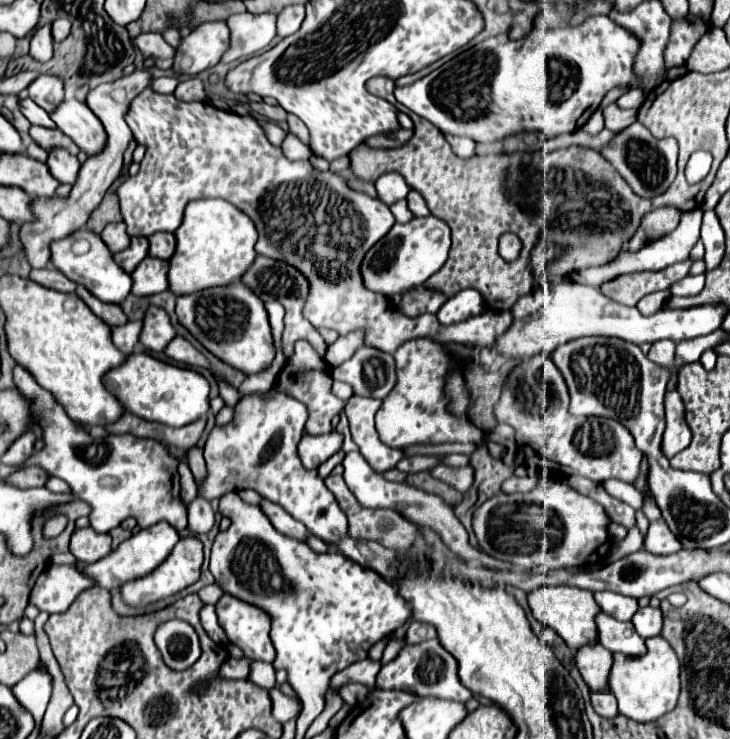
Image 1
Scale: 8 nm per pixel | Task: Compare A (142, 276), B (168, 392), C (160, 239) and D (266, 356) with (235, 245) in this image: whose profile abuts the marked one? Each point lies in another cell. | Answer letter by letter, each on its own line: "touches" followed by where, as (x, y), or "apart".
A: touches (168, 274)
B: apart
C: touches (175, 246)
D: touches (209, 287)

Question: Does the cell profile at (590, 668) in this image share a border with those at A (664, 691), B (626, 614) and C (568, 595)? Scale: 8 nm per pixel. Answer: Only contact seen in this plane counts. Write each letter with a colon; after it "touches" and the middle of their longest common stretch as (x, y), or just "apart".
A: touches (609, 672)
B: apart
C: touches (585, 645)

